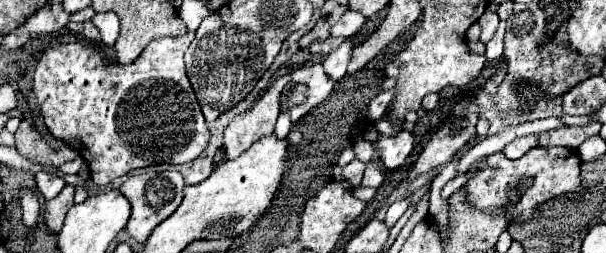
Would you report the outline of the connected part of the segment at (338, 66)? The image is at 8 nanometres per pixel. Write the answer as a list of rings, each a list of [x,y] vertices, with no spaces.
[[[347,39],[333,53],[329,53],[327,59],[323,61],[325,73],[329,73],[329,77],[333,77],[333,81],[339,81],[347,73],[347,63],[349,63],[349,57],[351,57],[351,49],[353,49],[353,45]]]

